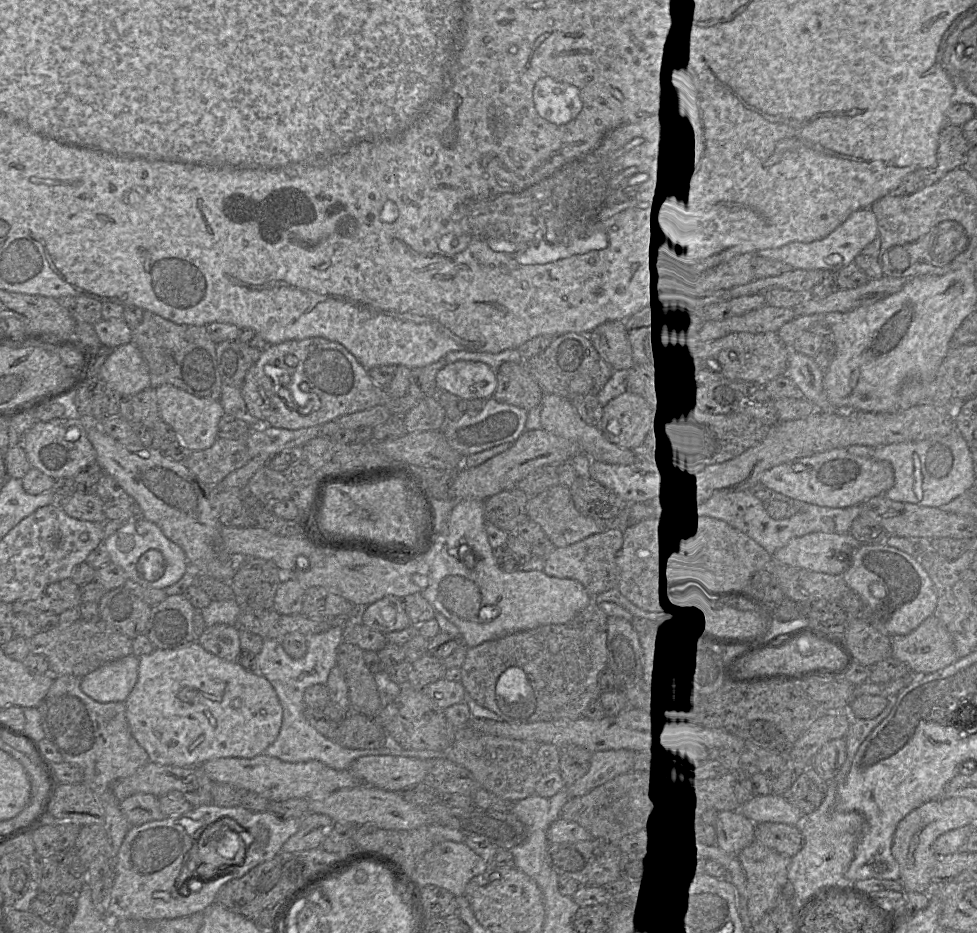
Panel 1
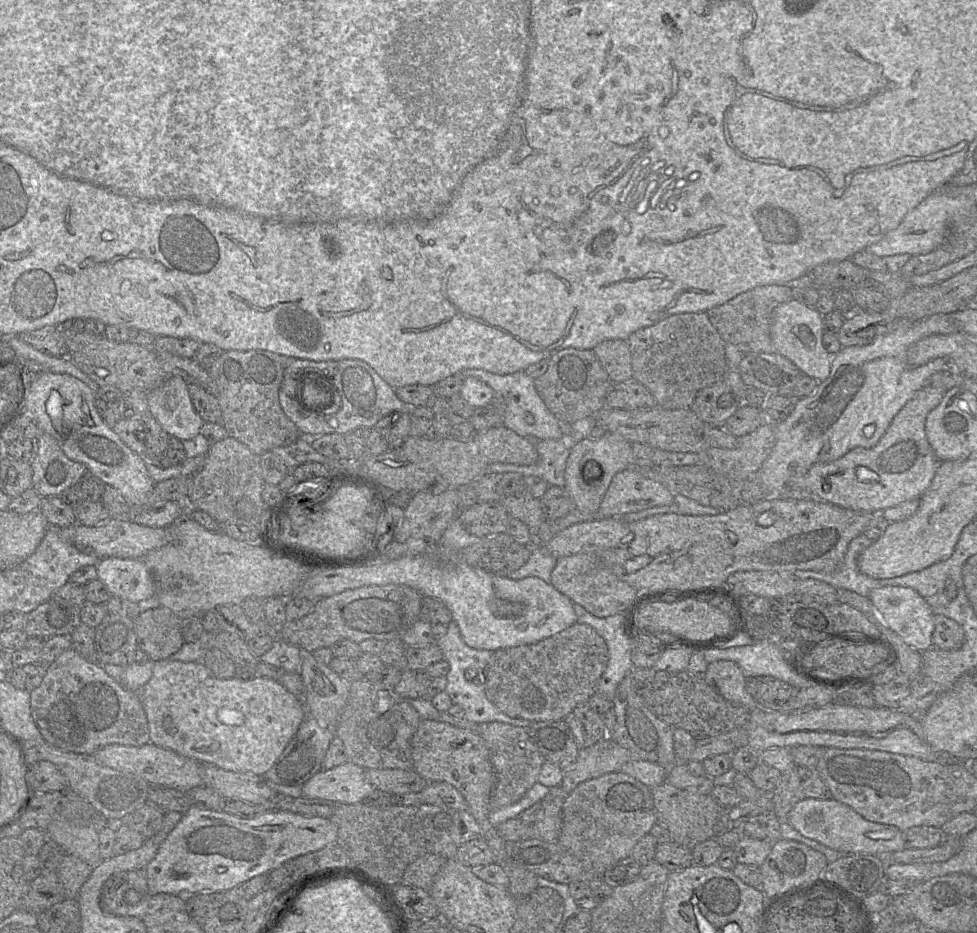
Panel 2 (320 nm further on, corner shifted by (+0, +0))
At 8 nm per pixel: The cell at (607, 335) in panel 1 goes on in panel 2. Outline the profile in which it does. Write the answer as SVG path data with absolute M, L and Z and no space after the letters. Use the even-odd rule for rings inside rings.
M605 340L592 349L612 383L633 378L630 346L627 340Z

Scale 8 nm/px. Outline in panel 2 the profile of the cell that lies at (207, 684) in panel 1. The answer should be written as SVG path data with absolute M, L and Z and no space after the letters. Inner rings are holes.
M169 658L156 661L152 677L138 692L147 716L151 743L201 764L259 776L272 768L307 716L306 708L278 680L262 676L248 680L237 676L220 679L203 661L181 662Z

